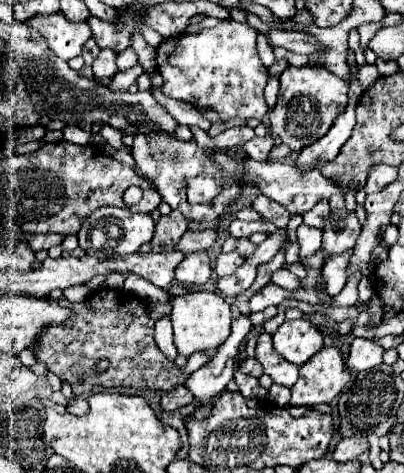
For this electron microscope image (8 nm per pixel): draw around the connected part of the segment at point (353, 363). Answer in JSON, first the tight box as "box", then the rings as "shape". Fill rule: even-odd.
{"box":[348,338,382,372],"shape":[[[356,338],[350,346],[350,356],[348,356],[348,368],[362,372],[362,370],[372,370],[382,364],[382,352],[374,340],[370,338]]]}

